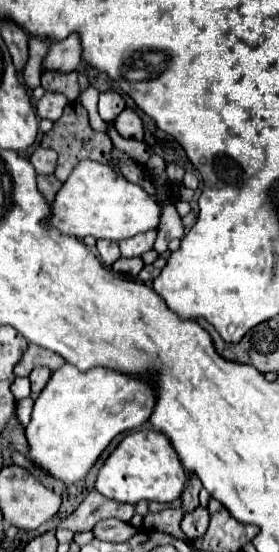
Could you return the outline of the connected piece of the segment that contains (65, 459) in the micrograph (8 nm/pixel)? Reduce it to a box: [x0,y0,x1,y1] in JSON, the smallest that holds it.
[26,365,156,483]

